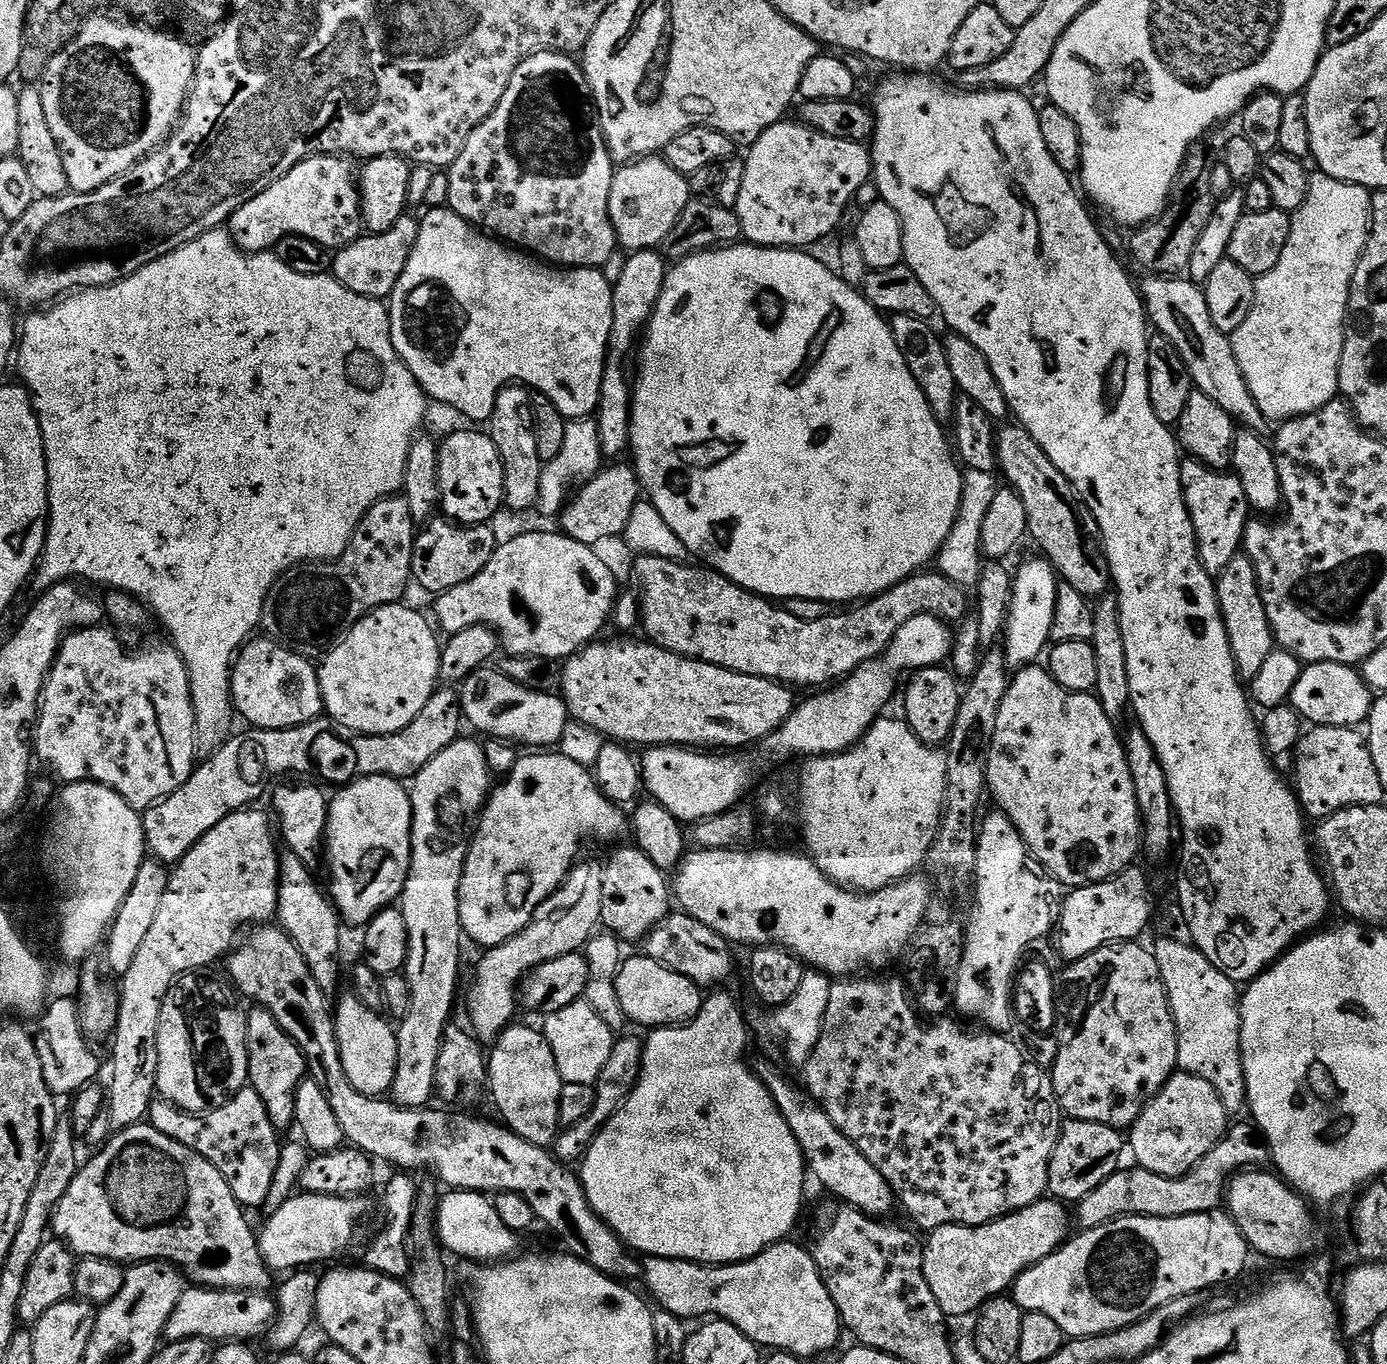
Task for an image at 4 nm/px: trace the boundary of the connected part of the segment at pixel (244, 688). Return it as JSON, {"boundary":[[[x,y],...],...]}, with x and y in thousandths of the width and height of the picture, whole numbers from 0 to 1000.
{"boundary":[[[182,468],[173,476],[167,488],[167,518],[178,530],[183,534],[193,534],[195,531],[202,531],[205,534],[211,534],[216,531],[223,531],[234,522],[234,515],[231,508],[231,497],[226,485],[210,474],[199,471],[195,468]]]}

